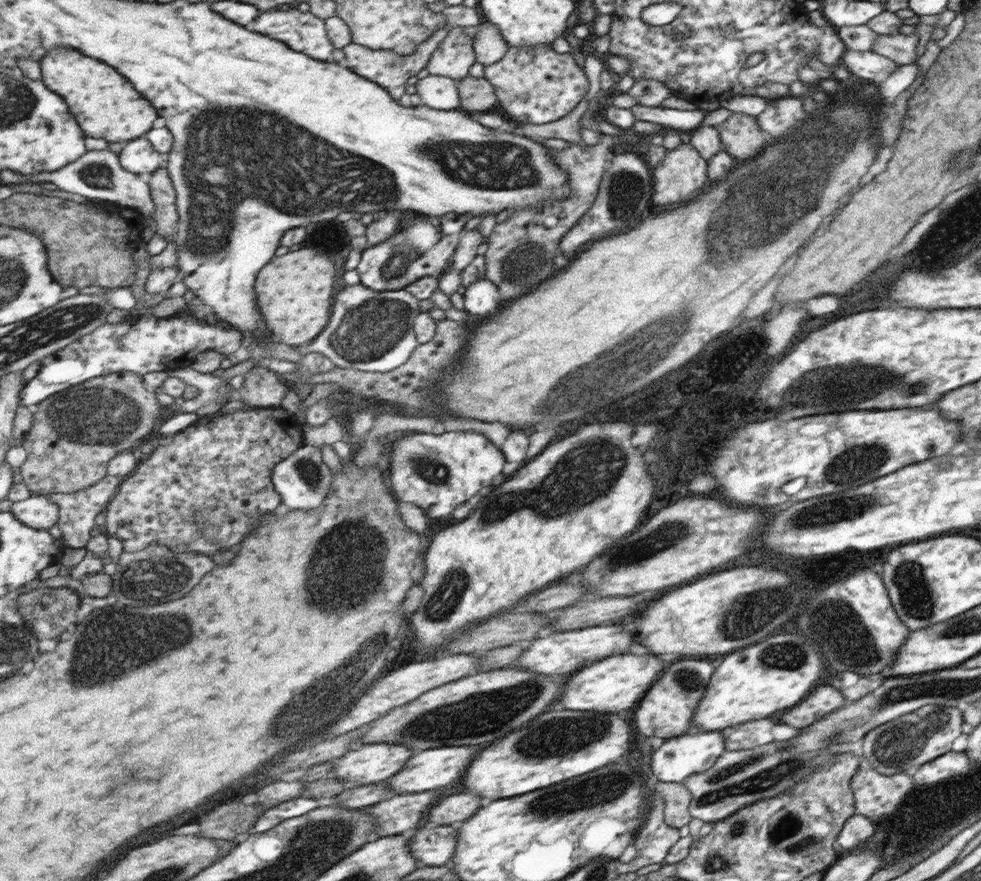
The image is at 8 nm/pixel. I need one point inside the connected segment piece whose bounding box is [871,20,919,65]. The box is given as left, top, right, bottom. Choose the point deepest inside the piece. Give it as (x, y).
(899, 48)

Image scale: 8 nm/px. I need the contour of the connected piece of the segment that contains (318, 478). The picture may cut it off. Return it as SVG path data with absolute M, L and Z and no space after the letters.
M304 445L290 458L280 463L273 480L284 504L291 510L317 510L325 504L334 484L334 472L323 462L319 447Z

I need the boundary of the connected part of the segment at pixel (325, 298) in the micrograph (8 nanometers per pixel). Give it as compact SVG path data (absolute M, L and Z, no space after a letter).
M303 248L275 258L263 274L259 274L259 288L255 288L261 315L265 317L269 330L276 340L291 346L306 345L315 340L331 318L331 308L335 302L335 282L337 268L327 256L317 254L313 248Z

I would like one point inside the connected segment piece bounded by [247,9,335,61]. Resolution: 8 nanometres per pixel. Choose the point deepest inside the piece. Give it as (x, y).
(304, 32)

